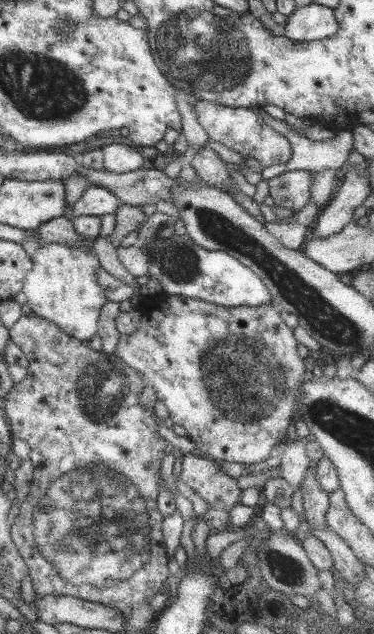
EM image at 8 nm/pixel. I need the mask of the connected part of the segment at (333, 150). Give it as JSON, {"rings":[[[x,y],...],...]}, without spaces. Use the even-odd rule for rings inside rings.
{"rings":[[[267,114],[263,119],[269,127],[272,127],[276,132],[284,135],[287,138],[287,141],[291,143],[292,157],[286,163],[263,168],[260,173],[260,179],[262,180],[268,180],[271,177],[275,177],[287,171],[305,171],[317,174],[325,170],[338,170],[342,164],[345,164],[345,160],[347,160],[347,156],[349,156],[349,152],[351,151],[353,143],[351,130],[336,131],[334,136],[329,140],[315,141],[297,135],[289,126],[287,126],[287,123],[285,123],[284,120],[275,120]]]}

